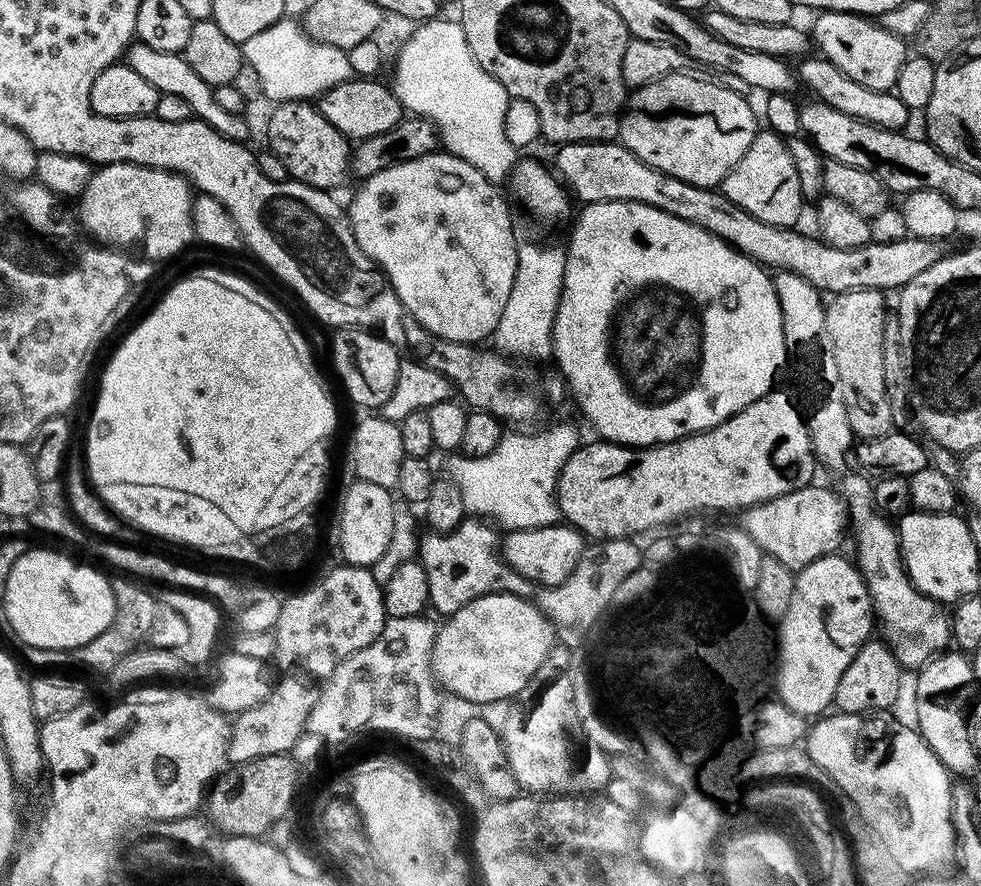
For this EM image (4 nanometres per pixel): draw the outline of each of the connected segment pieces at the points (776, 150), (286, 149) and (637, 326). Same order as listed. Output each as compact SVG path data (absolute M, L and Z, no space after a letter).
M771 130L757 131L750 150L738 158L736 165L726 174L722 185L724 197L746 210L754 218L779 228L793 227L800 216L800 207L806 204L798 186L798 170L794 170L794 158L790 158L785 137Z
M286 100L277 103L273 108L276 109L268 116L267 147L278 158L282 158L282 162L286 162L286 170L291 179L325 190L336 190L336 187L344 179L349 179L350 161L352 159L350 141L338 129L330 126L330 122L321 114L319 107L315 103L307 100Z
M602 202L601 204L590 204L583 209L585 212L576 220L576 229L572 232L572 241L566 244L566 255L564 258L564 281L560 286L560 301L556 307L556 317L552 326L552 356L556 364L560 367L559 375L566 385L570 396L576 399L576 404L580 407L580 412L592 423L592 428L597 432L601 441L610 444L627 444L629 446L651 446L654 444L668 444L672 440L680 440L684 436L691 436L694 432L705 432L707 428L716 428L724 420L728 420L734 414L738 414L746 406L750 406L758 398L762 398L767 392L773 391L776 375L780 372L780 367L786 364L789 359L786 350L786 342L782 334L782 310L778 306L778 294L772 285L772 276L755 260L745 256L743 252L736 251L732 245L719 240L713 232L699 228L696 224L686 222L682 218L674 218L654 206L645 204L635 204L634 202Z

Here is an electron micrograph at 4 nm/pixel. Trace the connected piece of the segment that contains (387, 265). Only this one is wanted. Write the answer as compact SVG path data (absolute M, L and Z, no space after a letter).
M437 150L426 154L422 158L414 158L414 162L402 162L398 166L390 166L390 170L378 170L378 174L367 177L364 184L356 192L352 200L352 208L347 209L348 219L352 222L354 238L358 246L362 246L365 254L371 258L377 268L384 273L392 289L398 294L398 298L404 303L405 313L411 319L421 324L426 331L441 336L444 340L453 340L459 344L479 345L491 337L492 332L498 326L498 318L502 318L502 310L510 298L510 286L514 286L514 274L518 266L518 239L512 229L512 216L508 213L508 204L504 196L499 192L497 185L488 180L470 162L466 162L460 156L454 156L447 150Z

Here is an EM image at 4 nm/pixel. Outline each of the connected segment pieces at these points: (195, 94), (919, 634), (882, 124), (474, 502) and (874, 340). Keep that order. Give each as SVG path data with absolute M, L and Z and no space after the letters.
M133 42L128 45L126 63L130 70L134 70L134 74L146 78L146 82L150 82L150 86L154 86L157 92L165 97L177 96L192 111L189 113L195 119L206 122L211 128L218 130L218 134L241 142L249 139L245 117L241 114L229 114L228 111L222 110L222 106L218 106L218 102L214 102L212 85L202 82L202 78L198 78L198 74L194 74L194 70L190 70L190 62L186 62L181 53L150 50L150 46Z
M856 472L842 477L838 487L838 495L844 501L850 517L851 535L852 532L856 535L854 564L868 588L879 631L880 628L884 631L883 639L892 649L896 661L901 669L919 670L933 656L940 655L949 647L950 612L940 601L931 600L912 585L900 563L900 533L897 525L876 509L873 481L867 475Z
M804 58L795 65L794 71L801 85L812 91L811 95L820 103L830 106L834 110L842 110L842 114L850 114L850 118L858 118L862 122L870 122L879 128L904 130L909 126L910 109L903 104L892 92L870 90L870 86L862 86L862 82L854 82L838 66L823 58L808 60Z
M552 424L533 436L523 436L520 430L512 431L505 434L490 454L453 455L449 459L453 460L448 464L447 475L458 486L465 509L473 517L497 520L492 522L505 524L508 530L541 528L557 523L560 505L556 499L556 486L560 471L581 447L582 439L568 424Z
M863 288L835 293L824 309L822 337L836 380L846 402L853 437L873 440L893 431L890 402L886 402L886 385L882 378L882 338L884 337L885 293L878 288Z

